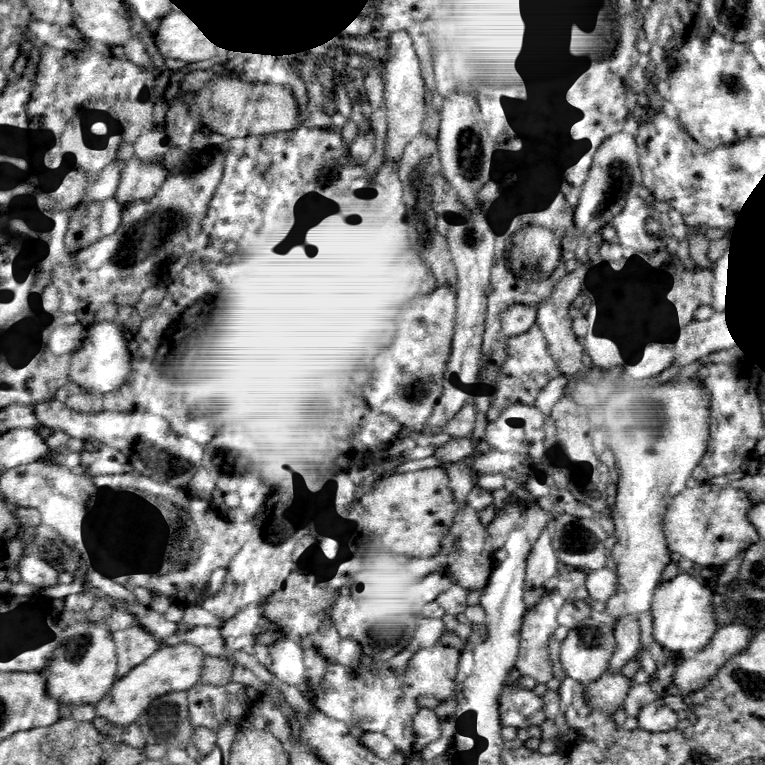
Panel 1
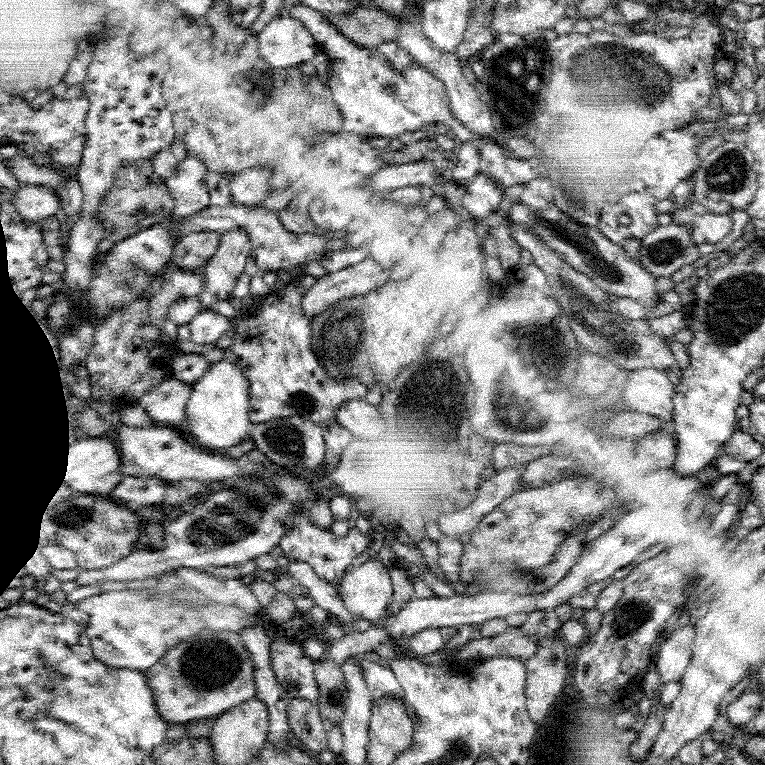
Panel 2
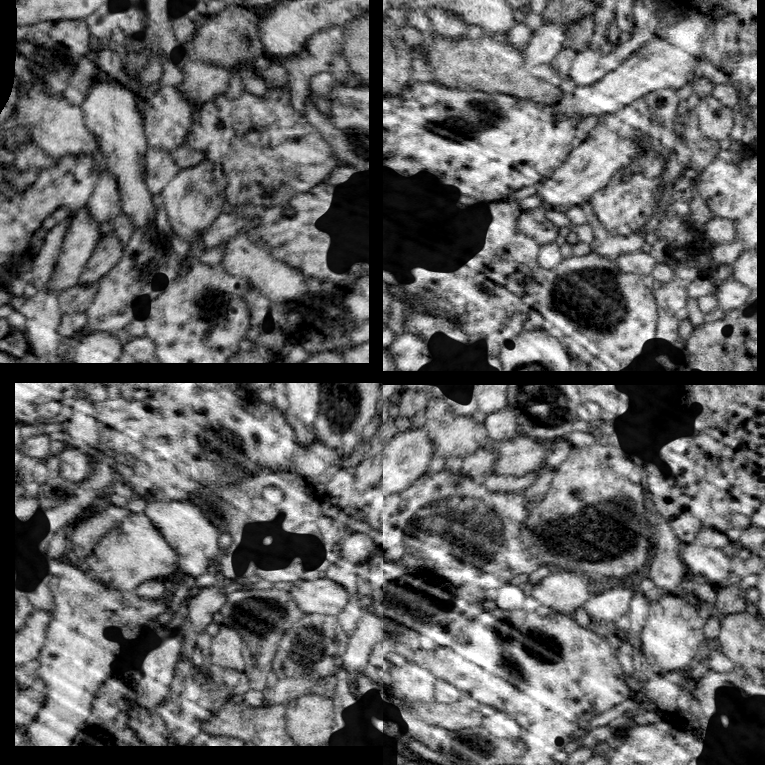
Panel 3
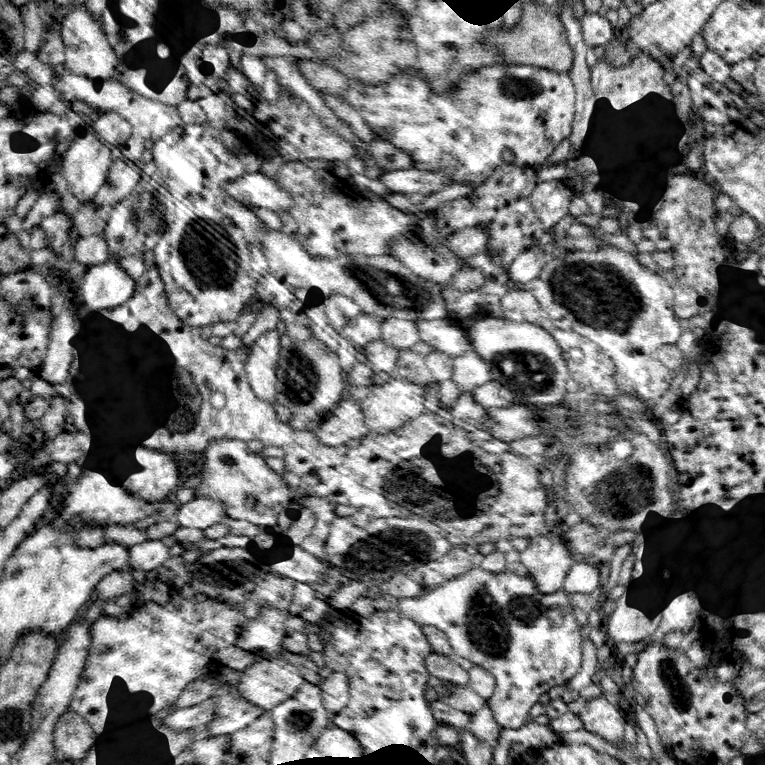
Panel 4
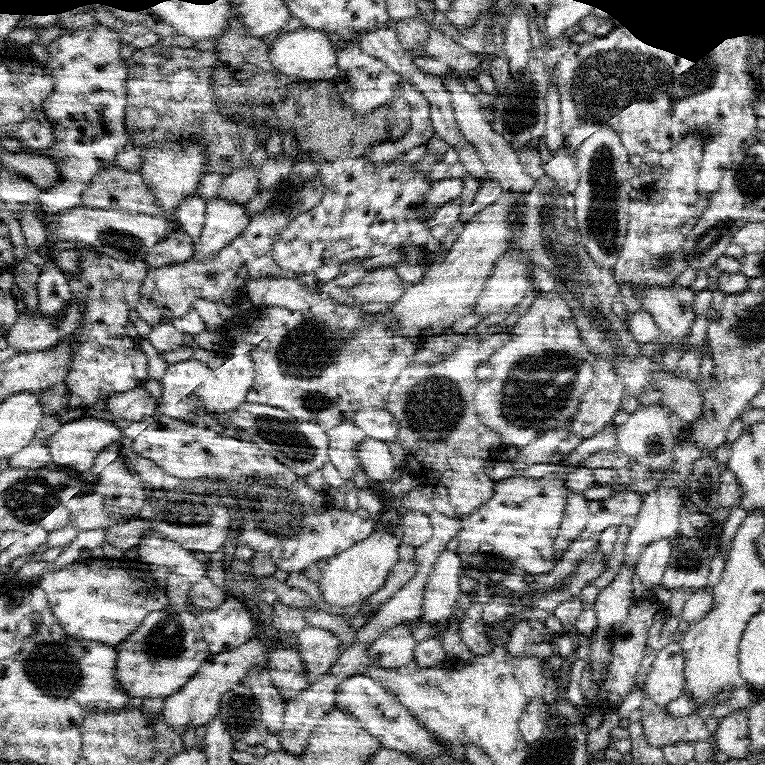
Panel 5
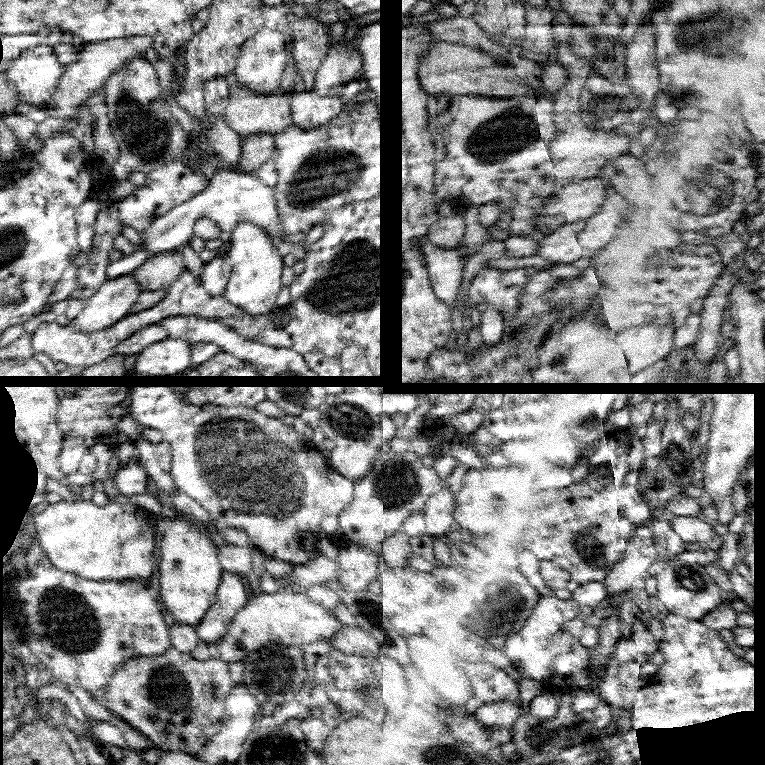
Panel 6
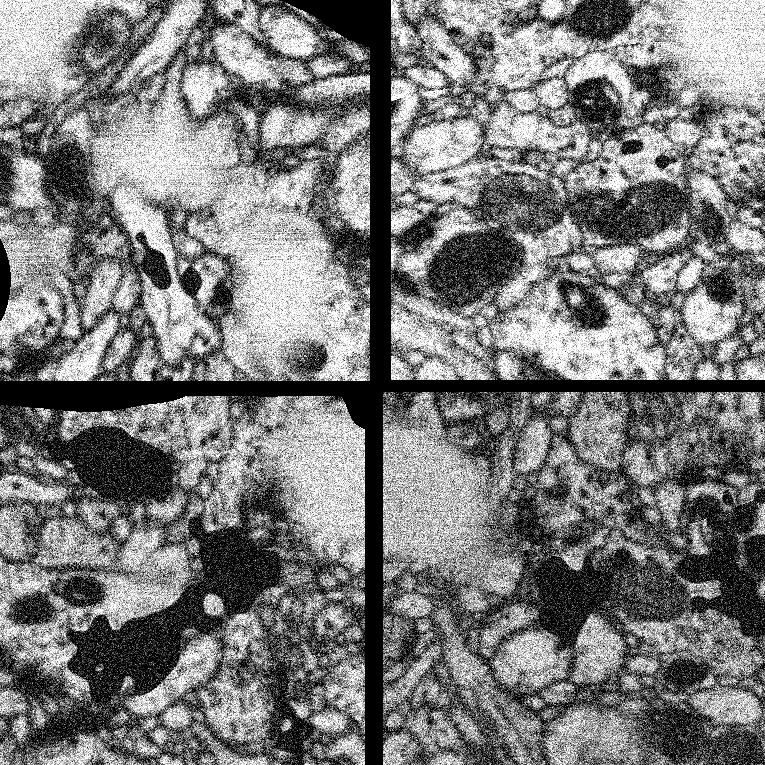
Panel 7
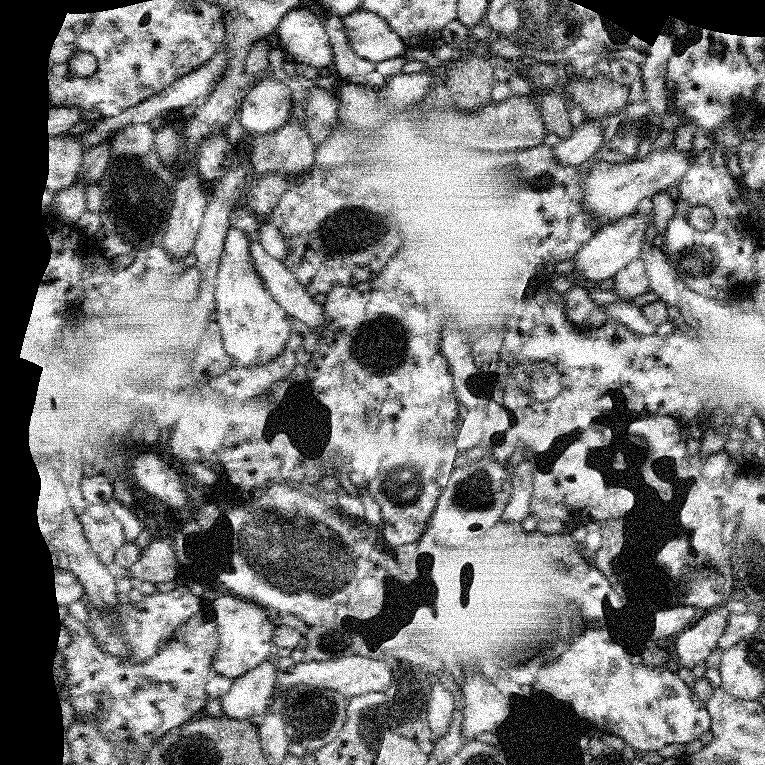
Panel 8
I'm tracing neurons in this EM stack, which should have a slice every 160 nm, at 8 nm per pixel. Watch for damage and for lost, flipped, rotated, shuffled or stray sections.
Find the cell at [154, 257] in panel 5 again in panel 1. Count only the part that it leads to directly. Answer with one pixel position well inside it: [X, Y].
[85, 230]

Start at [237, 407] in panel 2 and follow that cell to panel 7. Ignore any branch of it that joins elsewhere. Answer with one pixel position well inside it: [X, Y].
[179, 329]

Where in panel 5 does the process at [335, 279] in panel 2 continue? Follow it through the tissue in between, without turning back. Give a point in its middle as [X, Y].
[381, 285]

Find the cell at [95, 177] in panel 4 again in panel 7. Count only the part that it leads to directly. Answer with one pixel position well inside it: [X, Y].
[73, 372]

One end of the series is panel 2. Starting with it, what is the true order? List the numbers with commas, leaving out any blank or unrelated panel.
2, 5, 1, 6, 8, 7, 3, 4

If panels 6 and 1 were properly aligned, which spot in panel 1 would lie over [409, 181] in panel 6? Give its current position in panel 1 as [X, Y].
[242, 219]

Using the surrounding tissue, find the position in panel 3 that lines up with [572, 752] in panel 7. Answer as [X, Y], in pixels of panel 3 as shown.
[166, 658]

